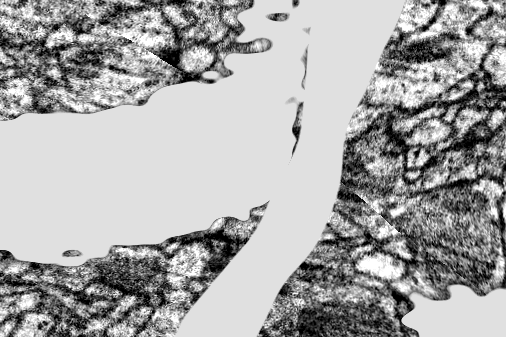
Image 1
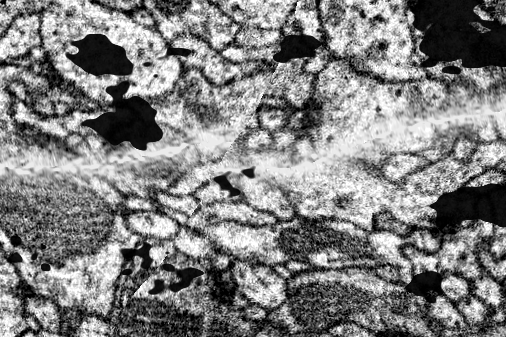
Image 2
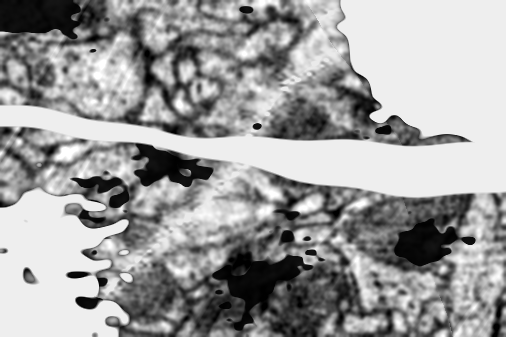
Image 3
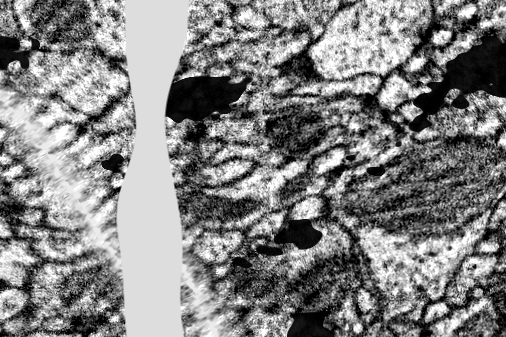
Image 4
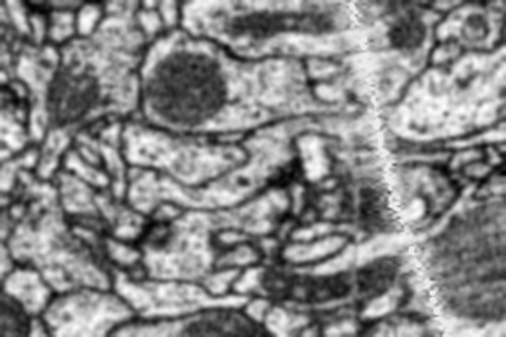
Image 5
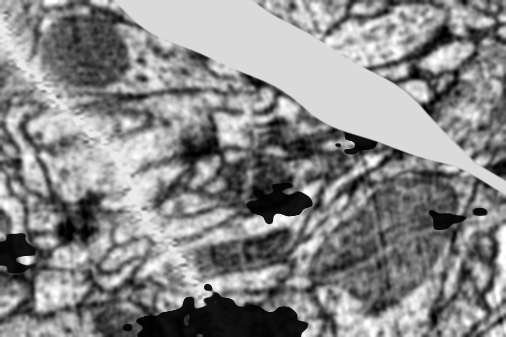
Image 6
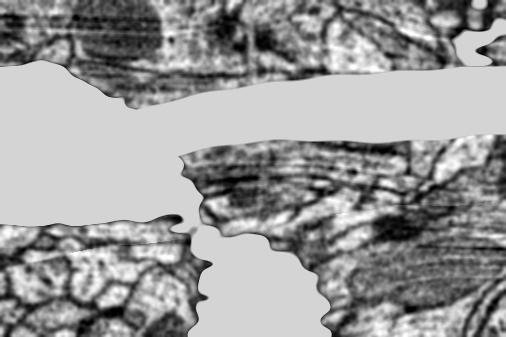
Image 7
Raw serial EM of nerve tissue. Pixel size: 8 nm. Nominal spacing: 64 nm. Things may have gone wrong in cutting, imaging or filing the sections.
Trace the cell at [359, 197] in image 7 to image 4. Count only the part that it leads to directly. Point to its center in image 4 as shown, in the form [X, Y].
[241, 204]

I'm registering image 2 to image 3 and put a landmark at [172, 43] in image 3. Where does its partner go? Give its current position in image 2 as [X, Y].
[285, 100]

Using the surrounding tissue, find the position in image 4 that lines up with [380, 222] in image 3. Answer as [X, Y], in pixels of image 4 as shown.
[404, 176]

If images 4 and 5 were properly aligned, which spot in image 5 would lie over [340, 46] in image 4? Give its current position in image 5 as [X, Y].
[423, 110]

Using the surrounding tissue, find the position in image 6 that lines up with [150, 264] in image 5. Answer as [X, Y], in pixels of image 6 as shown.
[62, 251]

